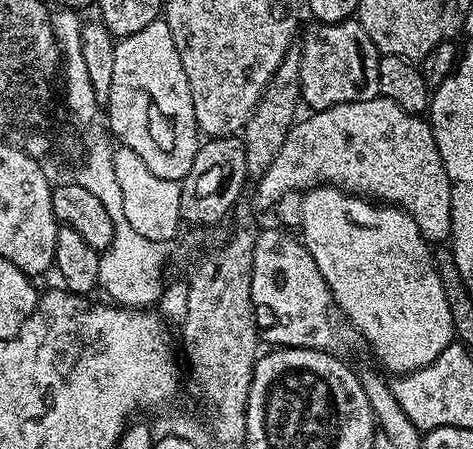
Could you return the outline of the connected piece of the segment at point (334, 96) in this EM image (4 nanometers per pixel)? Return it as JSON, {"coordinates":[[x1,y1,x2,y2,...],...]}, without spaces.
{"coordinates":[[356,19,340,20,338,24,310,23,310,28,304,32,299,40,301,54,301,99,304,107,309,107,313,112,322,112,331,106,339,106,347,102,367,102,381,95,379,86,379,55,376,46,367,38,363,26]]}

